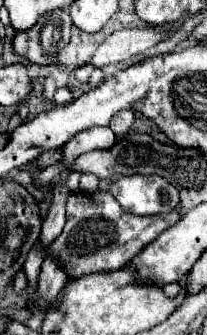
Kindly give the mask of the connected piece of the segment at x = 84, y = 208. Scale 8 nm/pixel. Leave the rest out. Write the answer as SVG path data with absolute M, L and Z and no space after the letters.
M94 192L94 194L72 194L66 204L66 218L68 220L62 234L54 240L48 252L60 260L68 276L80 278L86 274L110 272L118 270L120 266L126 266L158 234L174 226L180 220L180 214L168 212L154 216L136 216L124 212L110 192Z

